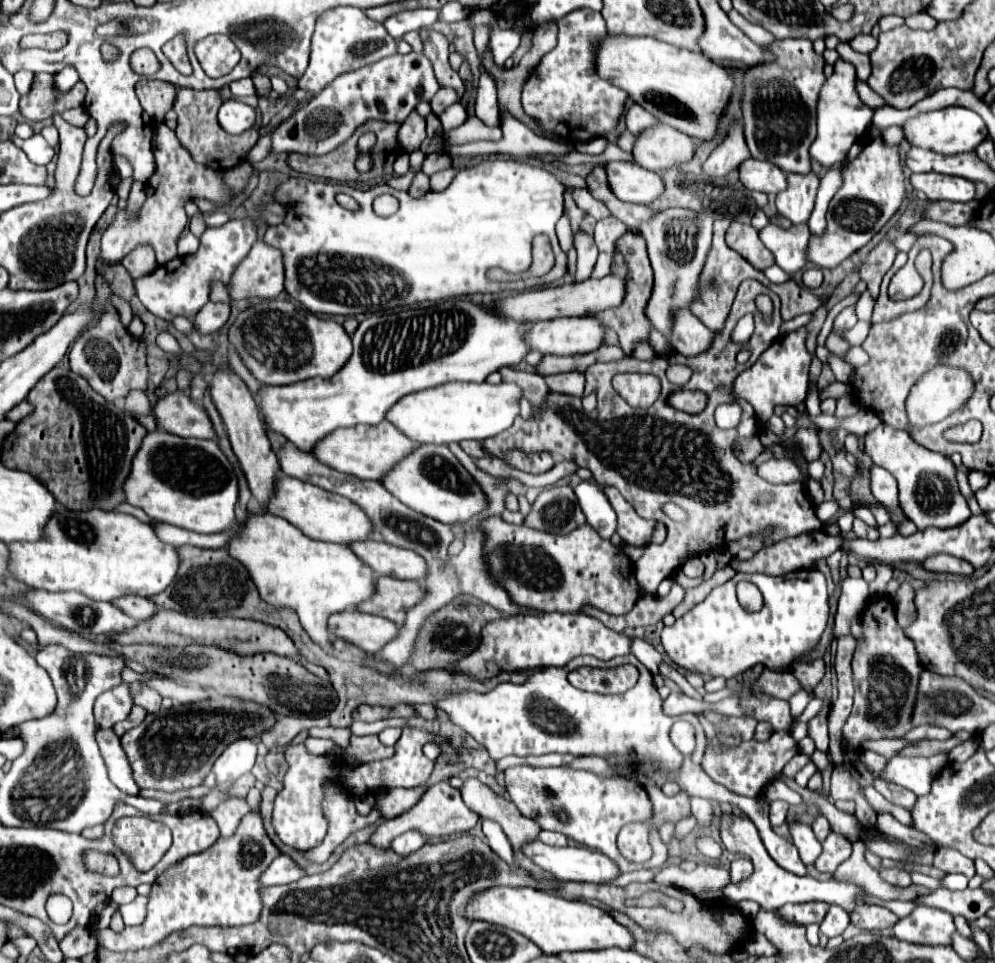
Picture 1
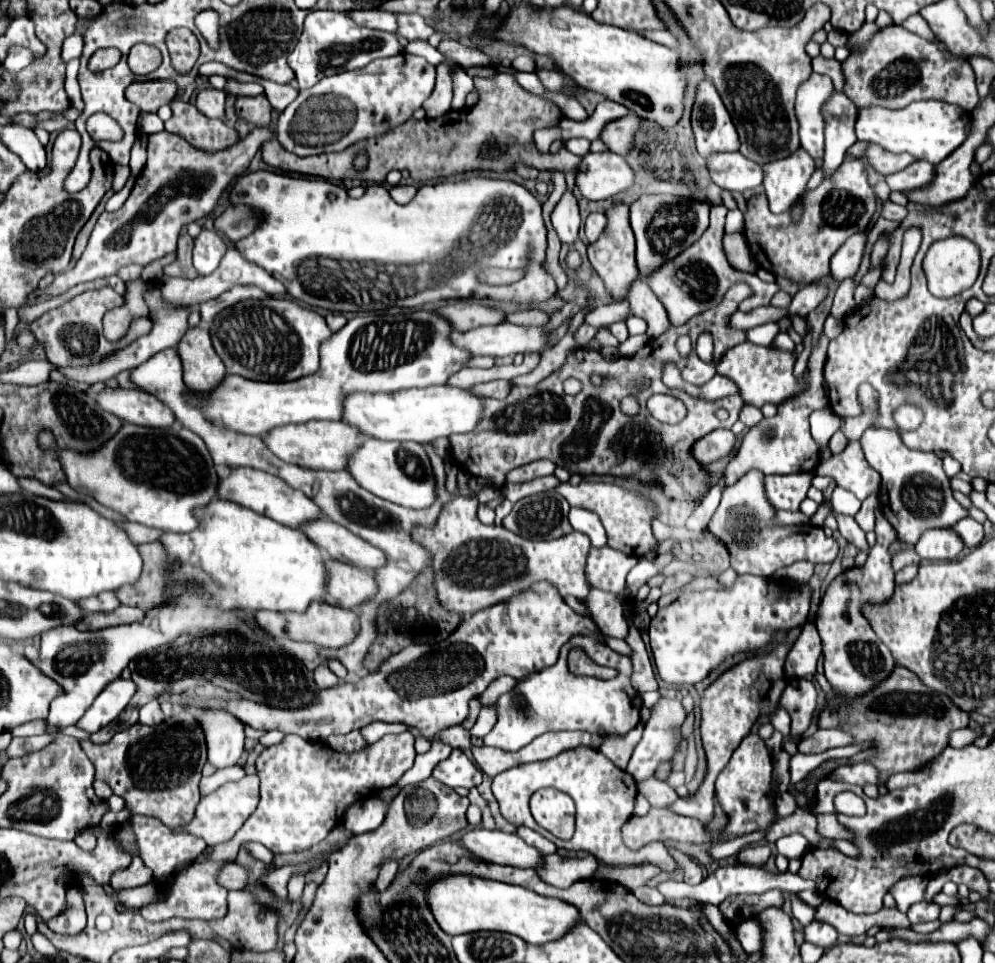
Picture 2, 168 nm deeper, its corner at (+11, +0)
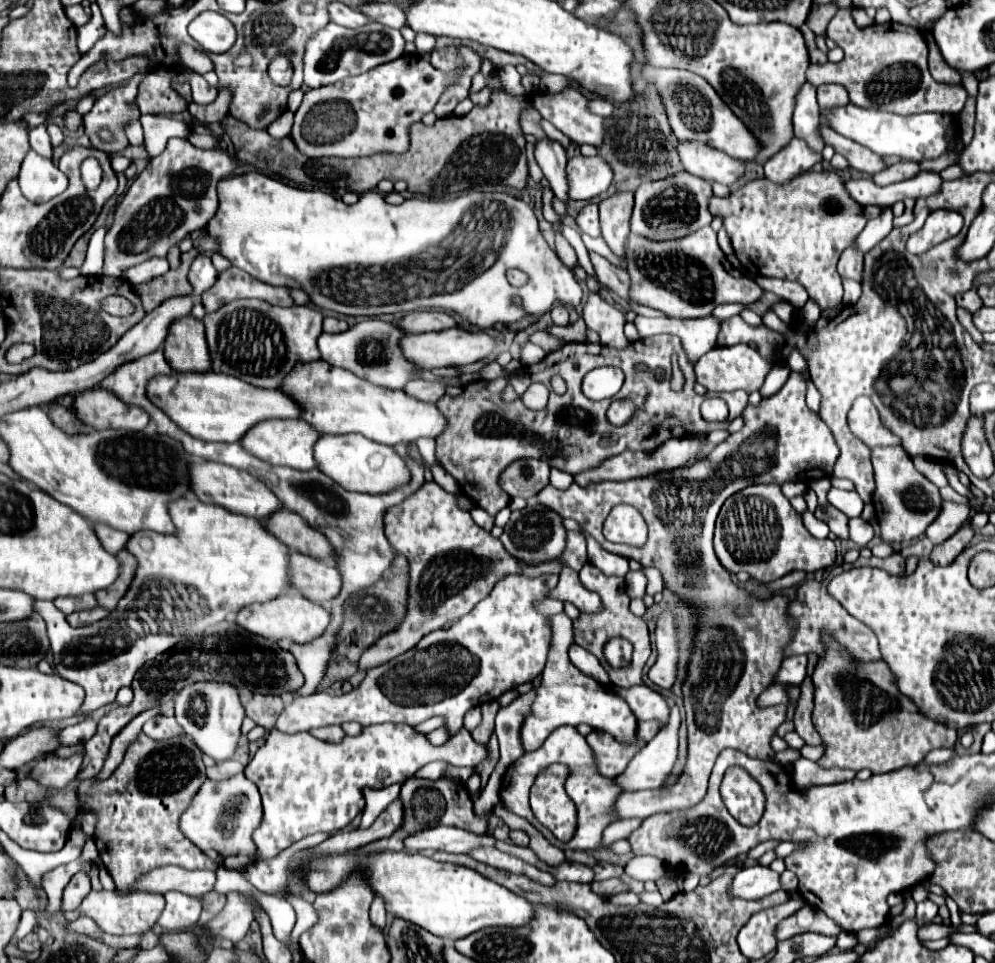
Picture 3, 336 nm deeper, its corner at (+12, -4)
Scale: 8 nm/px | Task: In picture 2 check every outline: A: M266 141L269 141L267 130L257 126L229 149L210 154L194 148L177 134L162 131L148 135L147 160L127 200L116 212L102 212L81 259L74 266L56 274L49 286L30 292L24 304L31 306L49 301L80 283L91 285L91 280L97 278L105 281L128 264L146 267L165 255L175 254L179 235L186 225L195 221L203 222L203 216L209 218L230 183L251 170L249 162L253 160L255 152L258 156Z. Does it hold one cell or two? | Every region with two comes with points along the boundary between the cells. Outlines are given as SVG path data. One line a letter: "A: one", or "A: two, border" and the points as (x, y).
A: one

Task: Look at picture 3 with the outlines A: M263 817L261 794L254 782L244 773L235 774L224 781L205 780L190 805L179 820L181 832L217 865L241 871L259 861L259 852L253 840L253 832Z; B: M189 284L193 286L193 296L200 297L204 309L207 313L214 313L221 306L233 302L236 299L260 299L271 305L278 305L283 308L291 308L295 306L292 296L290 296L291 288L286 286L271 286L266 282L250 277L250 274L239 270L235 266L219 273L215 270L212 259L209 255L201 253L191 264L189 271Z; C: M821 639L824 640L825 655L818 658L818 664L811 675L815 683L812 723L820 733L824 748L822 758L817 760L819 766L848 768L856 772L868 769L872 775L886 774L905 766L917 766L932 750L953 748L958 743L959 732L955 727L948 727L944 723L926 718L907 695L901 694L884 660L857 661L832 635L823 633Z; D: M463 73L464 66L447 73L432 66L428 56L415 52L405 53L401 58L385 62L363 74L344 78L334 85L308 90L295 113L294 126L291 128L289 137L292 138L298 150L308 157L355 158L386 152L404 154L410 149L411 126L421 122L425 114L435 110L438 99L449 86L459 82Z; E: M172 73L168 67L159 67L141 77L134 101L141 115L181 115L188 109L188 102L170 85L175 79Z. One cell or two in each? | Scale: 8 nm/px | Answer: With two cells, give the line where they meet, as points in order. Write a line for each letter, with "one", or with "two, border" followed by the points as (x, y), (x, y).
A: one
B: two, border (219, 273), (215, 282), (198, 296)
C: one
D: one
E: one

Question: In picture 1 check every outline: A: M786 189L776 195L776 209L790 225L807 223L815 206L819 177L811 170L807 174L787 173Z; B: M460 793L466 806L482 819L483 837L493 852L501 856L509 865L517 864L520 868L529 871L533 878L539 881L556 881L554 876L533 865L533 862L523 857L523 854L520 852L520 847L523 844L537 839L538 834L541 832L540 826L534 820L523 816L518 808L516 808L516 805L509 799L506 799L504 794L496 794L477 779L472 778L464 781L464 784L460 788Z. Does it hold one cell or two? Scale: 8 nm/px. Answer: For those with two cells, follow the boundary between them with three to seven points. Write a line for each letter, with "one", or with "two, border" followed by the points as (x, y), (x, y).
A: one
B: two, border (482, 819), (491, 819), (501, 828), (511, 845), (516, 863)

